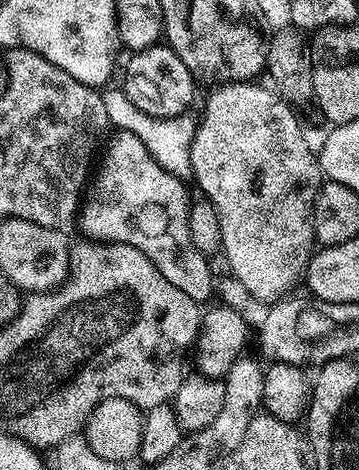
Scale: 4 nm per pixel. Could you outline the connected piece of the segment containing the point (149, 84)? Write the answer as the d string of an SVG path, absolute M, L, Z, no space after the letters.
M159 43L139 49L129 54L130 62L126 65L125 93L140 109L154 117L176 117L185 114L194 101L196 82L193 75L184 67L184 62L170 46Z

